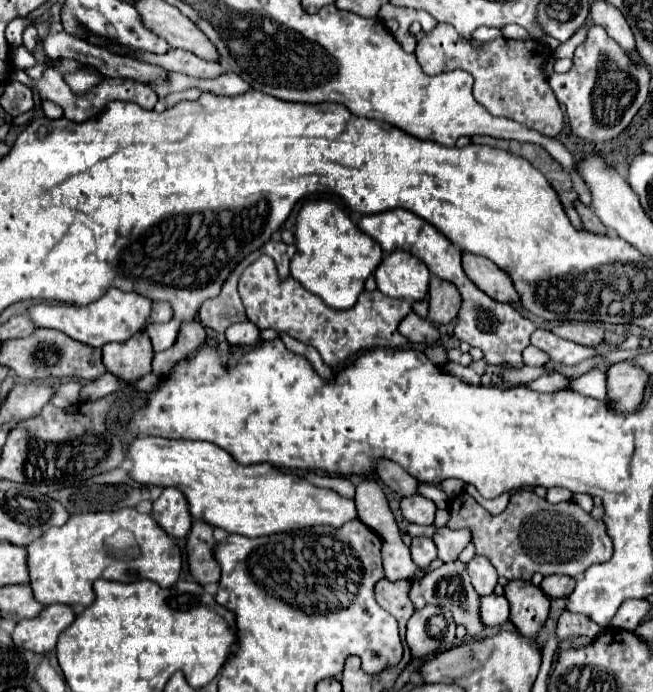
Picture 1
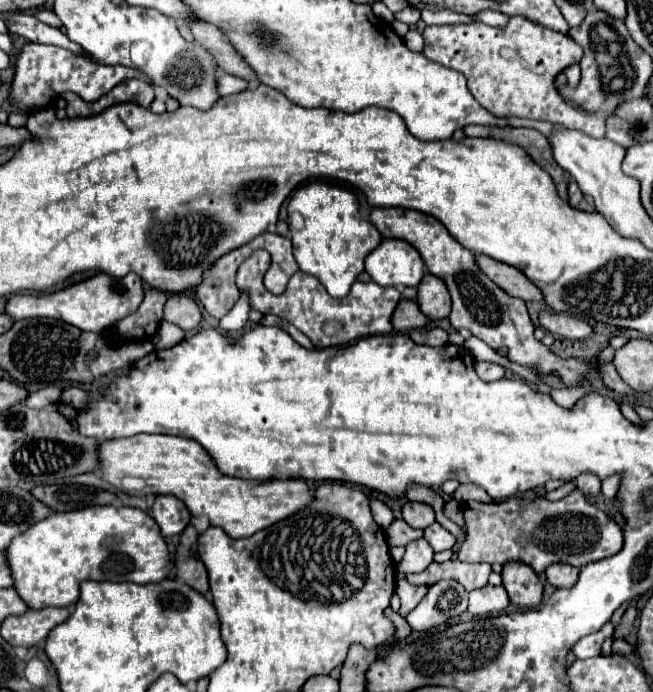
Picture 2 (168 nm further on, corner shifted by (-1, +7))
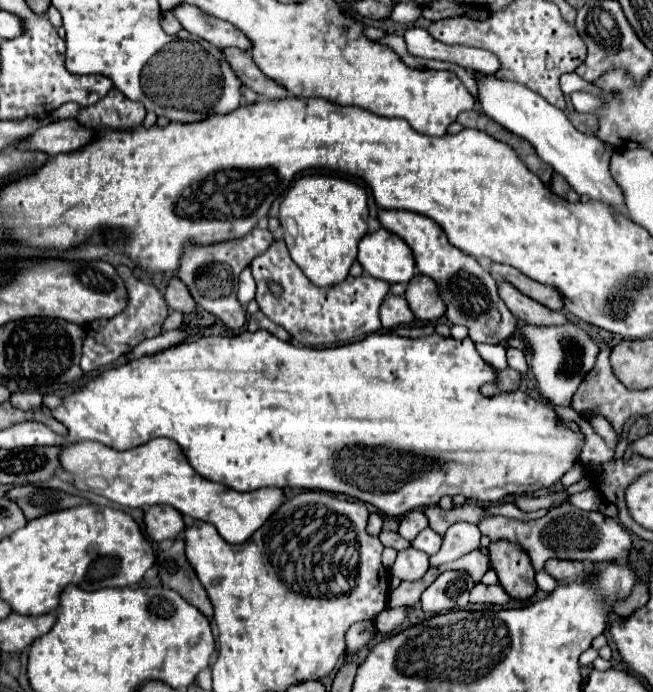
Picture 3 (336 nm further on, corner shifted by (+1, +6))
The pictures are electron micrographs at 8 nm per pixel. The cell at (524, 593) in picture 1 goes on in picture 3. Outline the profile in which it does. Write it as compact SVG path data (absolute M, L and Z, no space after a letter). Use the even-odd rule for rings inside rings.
M508 540L490 542L488 554L500 584L512 598L528 600L536 592L534 568L520 544L512 544Z

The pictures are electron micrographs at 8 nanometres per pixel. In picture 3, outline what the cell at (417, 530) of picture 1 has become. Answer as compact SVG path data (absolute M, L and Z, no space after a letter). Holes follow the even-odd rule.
M382 530L382 532L380 532L380 542L382 542L384 546L394 548L394 550L404 550L404 548L410 546L408 540L404 540L404 538L400 538L396 532L388 532L388 530Z

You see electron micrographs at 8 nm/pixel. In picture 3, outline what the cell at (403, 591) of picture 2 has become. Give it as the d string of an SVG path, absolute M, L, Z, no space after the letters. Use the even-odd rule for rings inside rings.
M386 608L384 612L380 612L380 616L376 616L374 626L380 634L388 634L396 626L400 626L404 618L406 618L406 608Z

